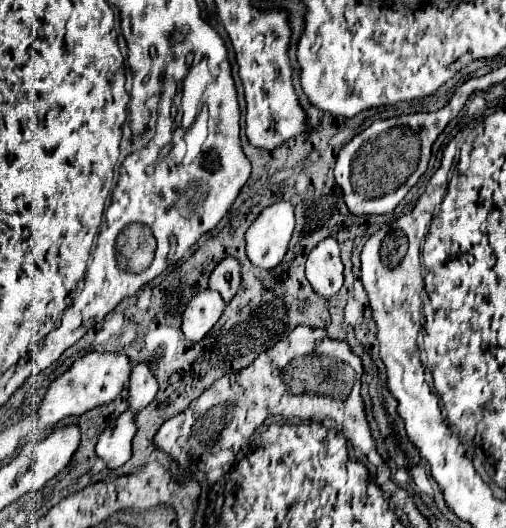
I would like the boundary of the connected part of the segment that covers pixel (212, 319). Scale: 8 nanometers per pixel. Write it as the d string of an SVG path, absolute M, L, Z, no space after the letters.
M204 290L196 294L190 302L188 308L182 314L182 334L188 342L196 344L200 342L208 330L218 322L222 316L224 302L216 292Z

